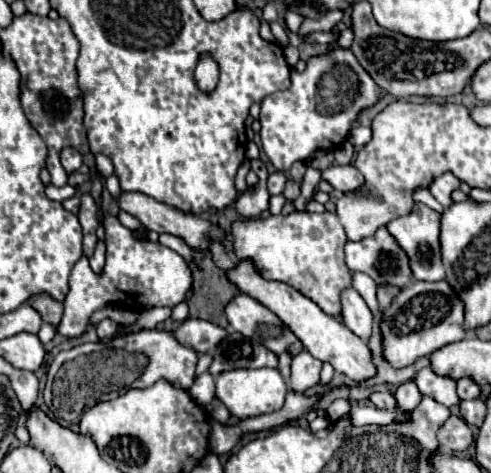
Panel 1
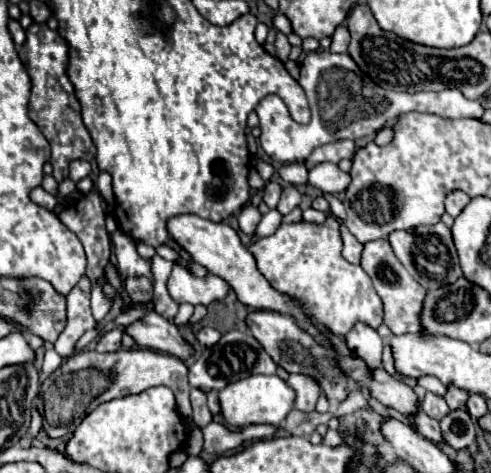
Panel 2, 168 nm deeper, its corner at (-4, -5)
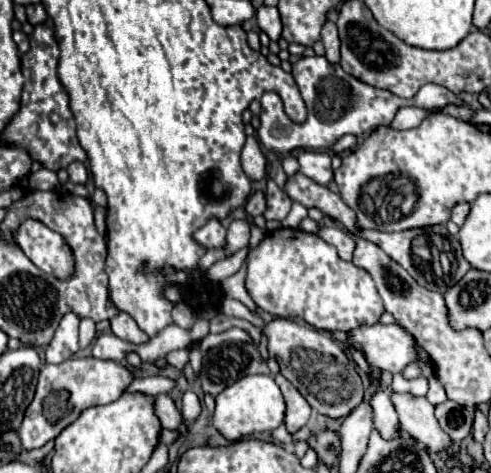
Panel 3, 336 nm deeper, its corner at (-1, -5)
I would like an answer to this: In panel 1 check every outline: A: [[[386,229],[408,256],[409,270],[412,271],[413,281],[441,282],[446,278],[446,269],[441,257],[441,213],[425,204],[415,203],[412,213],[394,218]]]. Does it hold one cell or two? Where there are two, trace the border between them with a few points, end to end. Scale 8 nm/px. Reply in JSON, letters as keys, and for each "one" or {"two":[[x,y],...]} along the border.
{"A":"one"}

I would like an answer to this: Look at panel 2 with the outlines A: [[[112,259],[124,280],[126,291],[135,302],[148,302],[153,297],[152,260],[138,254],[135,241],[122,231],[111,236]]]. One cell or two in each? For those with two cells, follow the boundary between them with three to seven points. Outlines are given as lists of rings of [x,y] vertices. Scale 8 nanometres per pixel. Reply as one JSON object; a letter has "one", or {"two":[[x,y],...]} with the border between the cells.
{"A":{"two":[[124,281],[129,277],[143,276],[152,282]]}}

